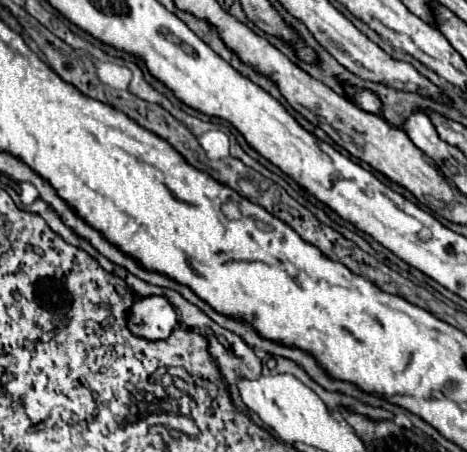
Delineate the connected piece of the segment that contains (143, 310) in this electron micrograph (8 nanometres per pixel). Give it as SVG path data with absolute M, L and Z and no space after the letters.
M162 296L138 298L128 310L128 330L138 338L164 340L176 324L178 316L172 304Z

